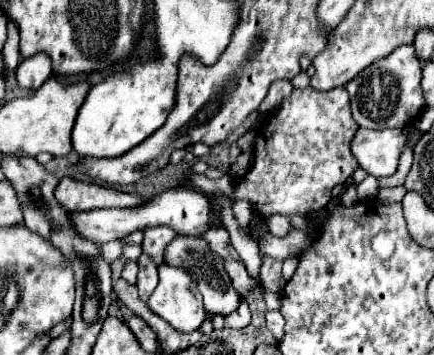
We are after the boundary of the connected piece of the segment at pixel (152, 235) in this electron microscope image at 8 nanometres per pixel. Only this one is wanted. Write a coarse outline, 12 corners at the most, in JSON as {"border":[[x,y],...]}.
{"border":[[169,227],[145,229],[143,251],[157,265],[177,237]]}

